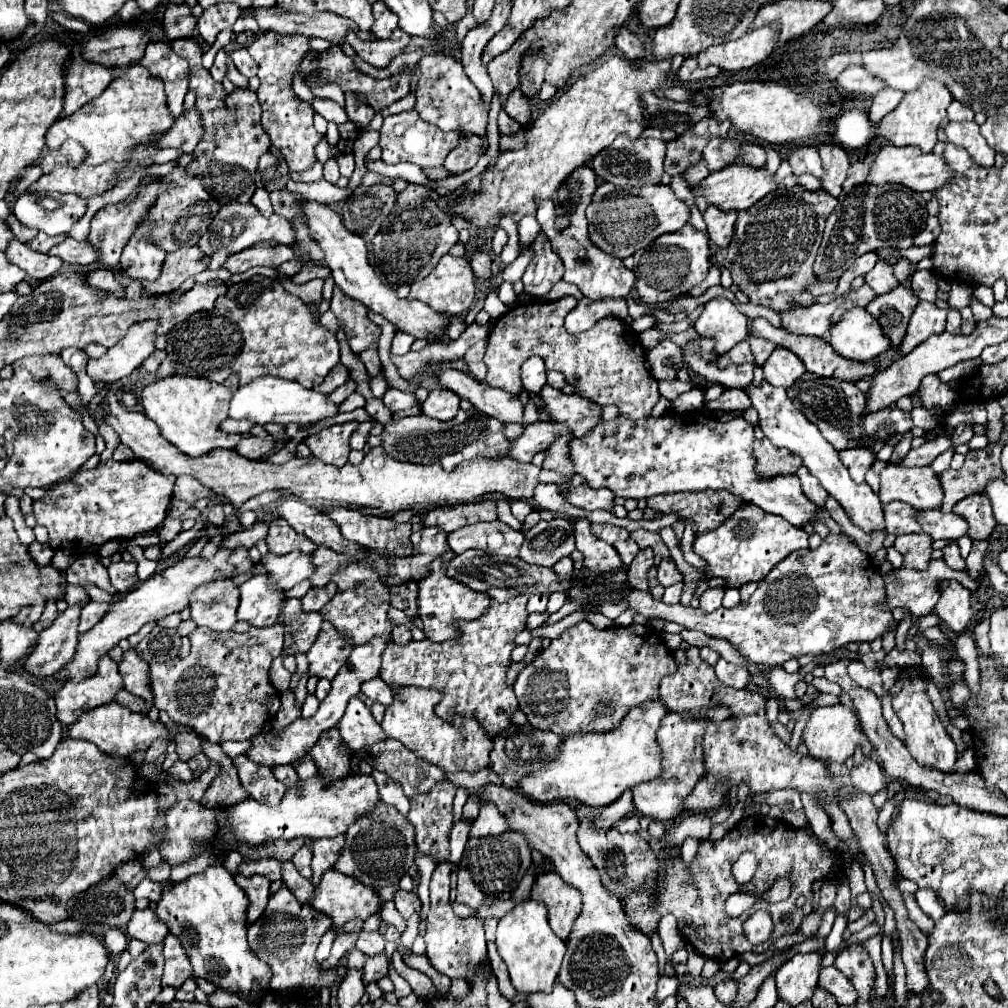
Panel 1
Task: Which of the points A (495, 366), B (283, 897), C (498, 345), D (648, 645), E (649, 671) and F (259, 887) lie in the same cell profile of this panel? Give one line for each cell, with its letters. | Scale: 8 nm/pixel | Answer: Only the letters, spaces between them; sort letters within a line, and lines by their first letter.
A C
B
D E
F

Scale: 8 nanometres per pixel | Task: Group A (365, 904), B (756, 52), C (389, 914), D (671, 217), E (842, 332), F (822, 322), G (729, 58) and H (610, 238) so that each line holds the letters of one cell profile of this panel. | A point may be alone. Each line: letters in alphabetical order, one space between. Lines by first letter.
A
B G
C
D H
E
F

